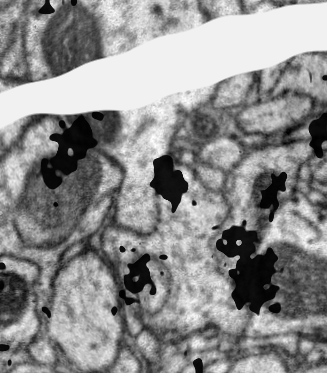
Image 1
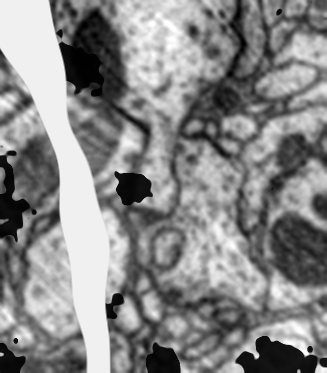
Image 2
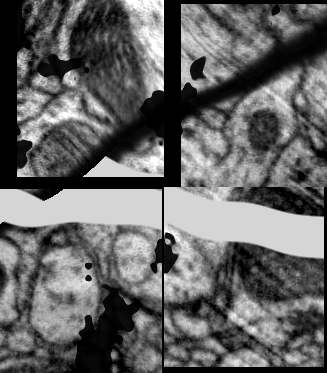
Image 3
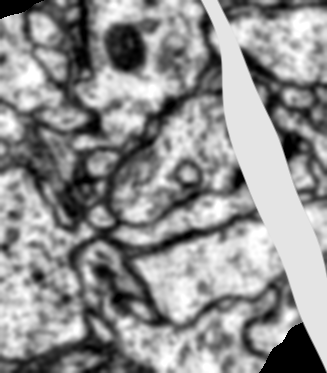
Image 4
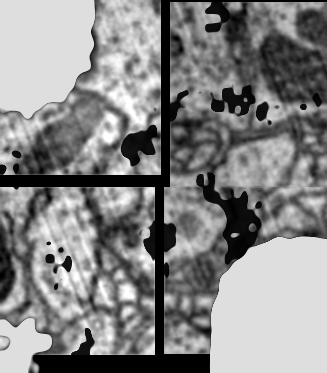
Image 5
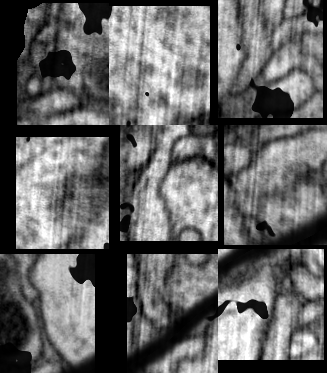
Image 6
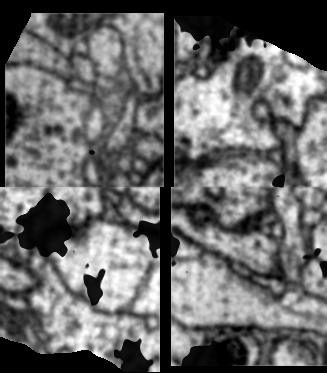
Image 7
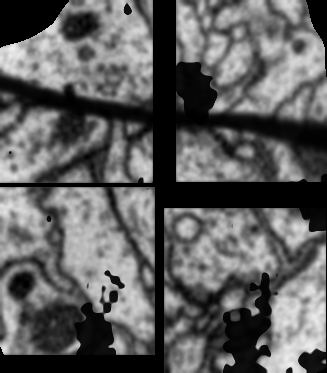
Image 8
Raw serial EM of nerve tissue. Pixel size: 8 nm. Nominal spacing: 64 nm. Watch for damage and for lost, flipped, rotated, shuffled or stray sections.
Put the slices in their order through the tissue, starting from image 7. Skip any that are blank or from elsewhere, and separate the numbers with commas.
7, 4, 8, 6, 5, 2, 1, 3

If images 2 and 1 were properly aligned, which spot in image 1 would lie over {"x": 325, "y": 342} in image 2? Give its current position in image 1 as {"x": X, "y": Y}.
{"x": 301, "y": 371}

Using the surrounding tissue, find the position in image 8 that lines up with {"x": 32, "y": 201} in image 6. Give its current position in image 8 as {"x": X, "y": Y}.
{"x": 12, "y": 206}

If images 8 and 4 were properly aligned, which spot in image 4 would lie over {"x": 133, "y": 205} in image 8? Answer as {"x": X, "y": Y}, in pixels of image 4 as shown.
{"x": 202, "y": 219}

